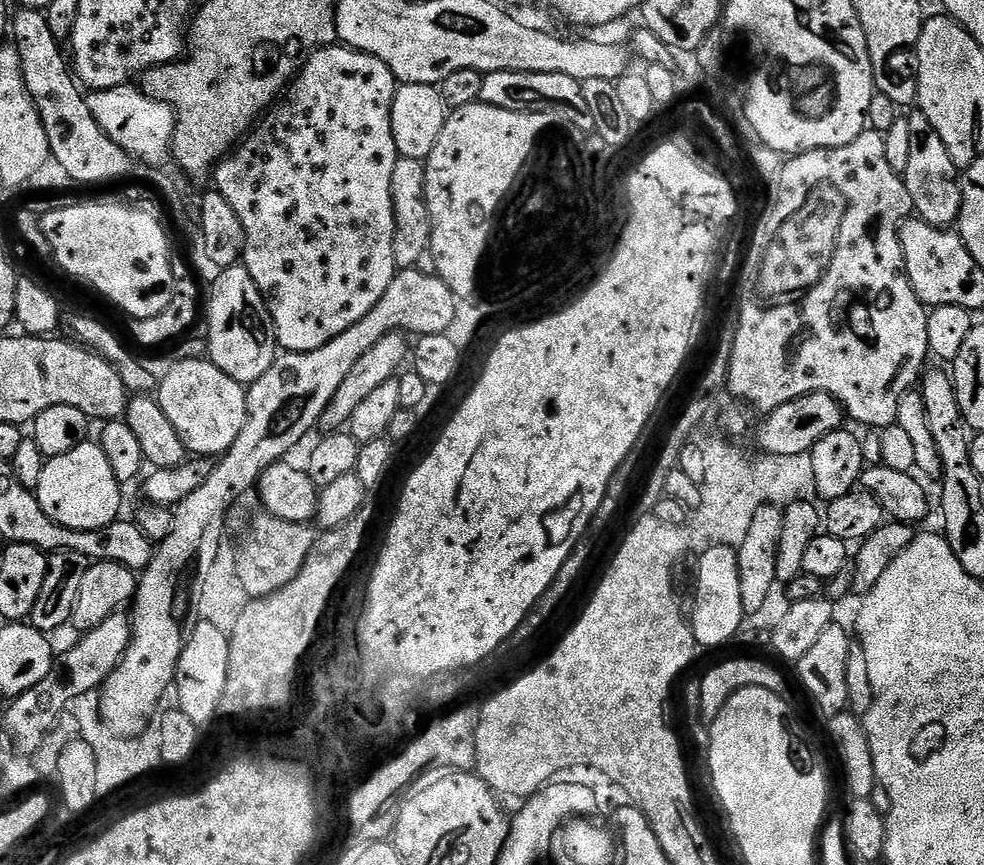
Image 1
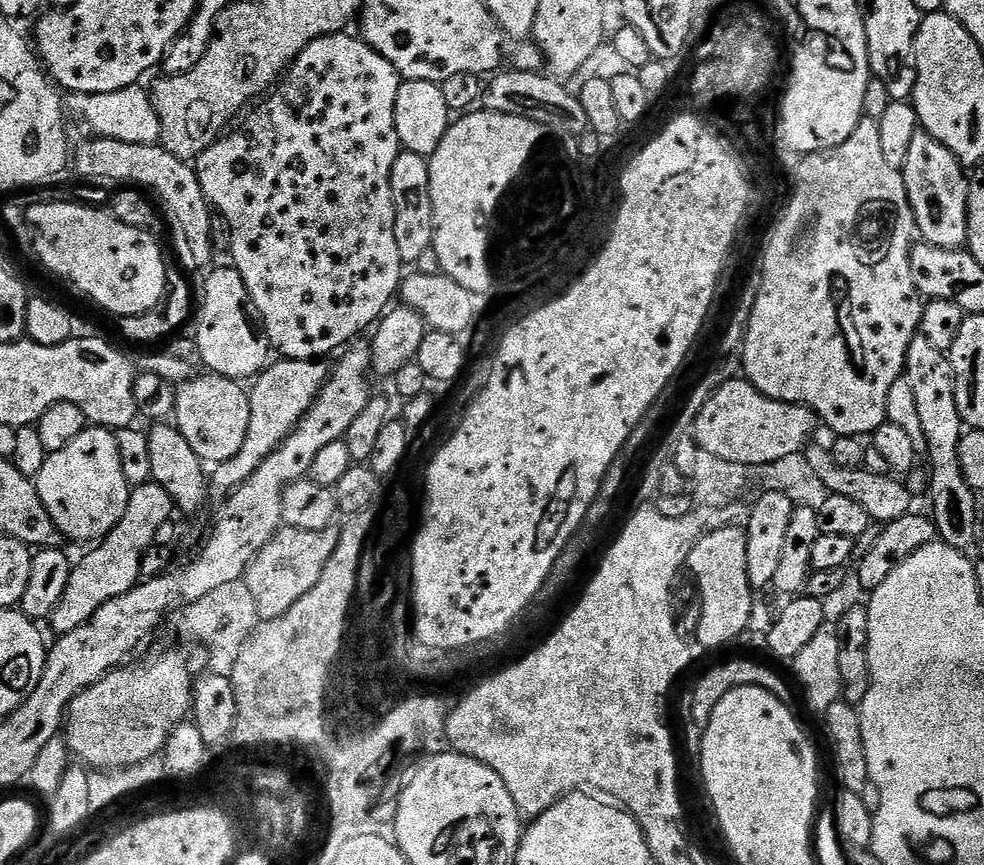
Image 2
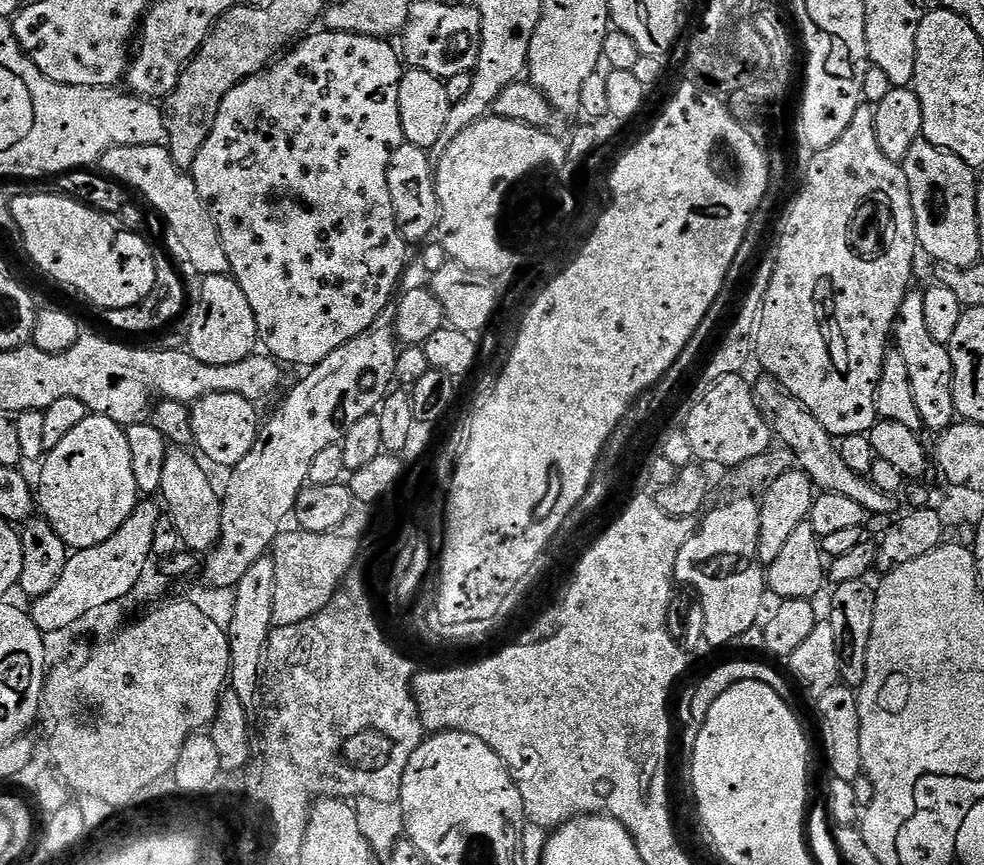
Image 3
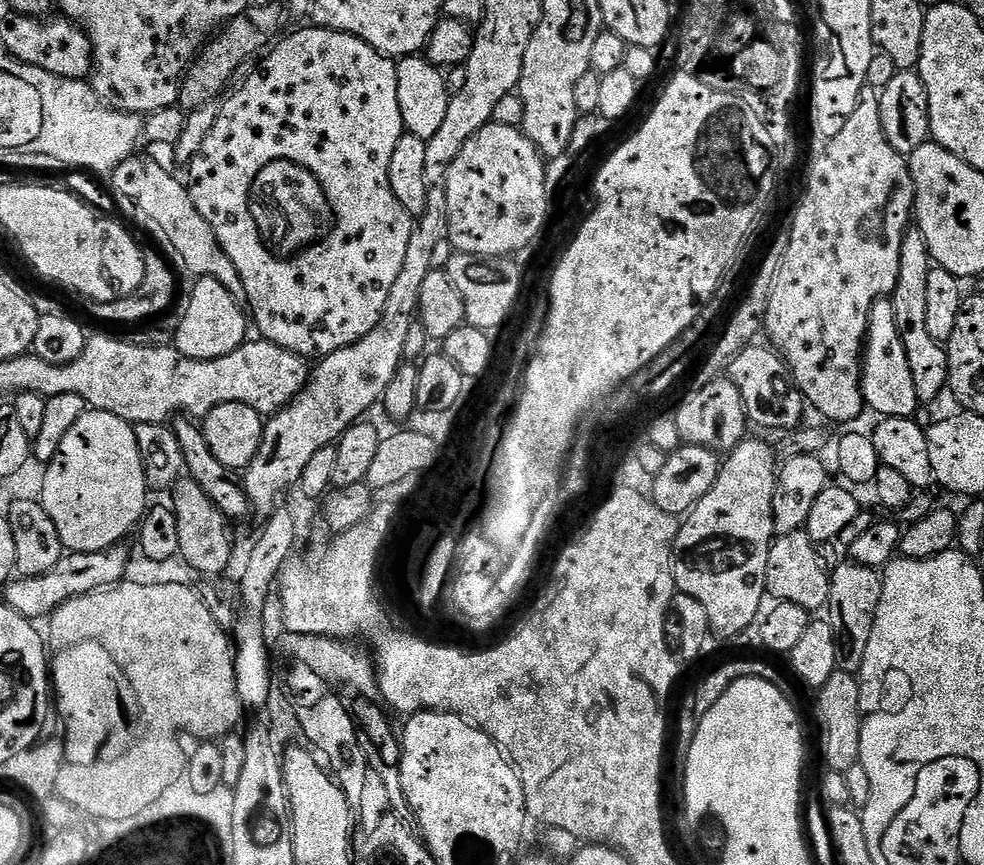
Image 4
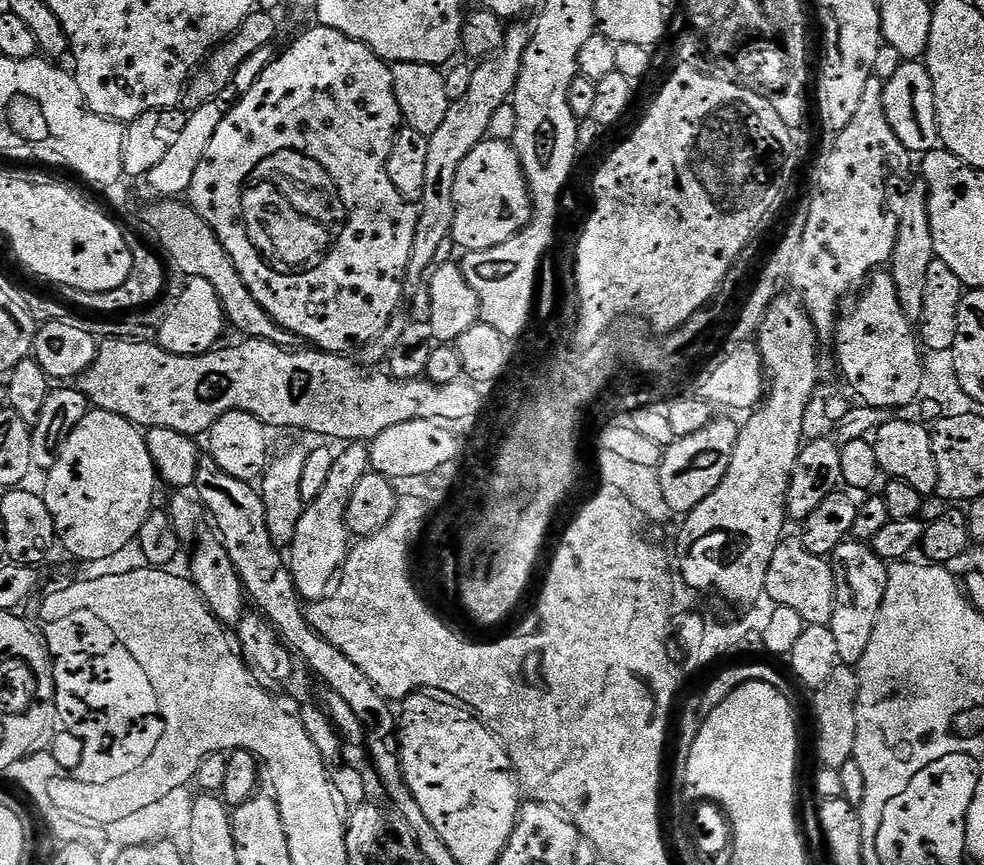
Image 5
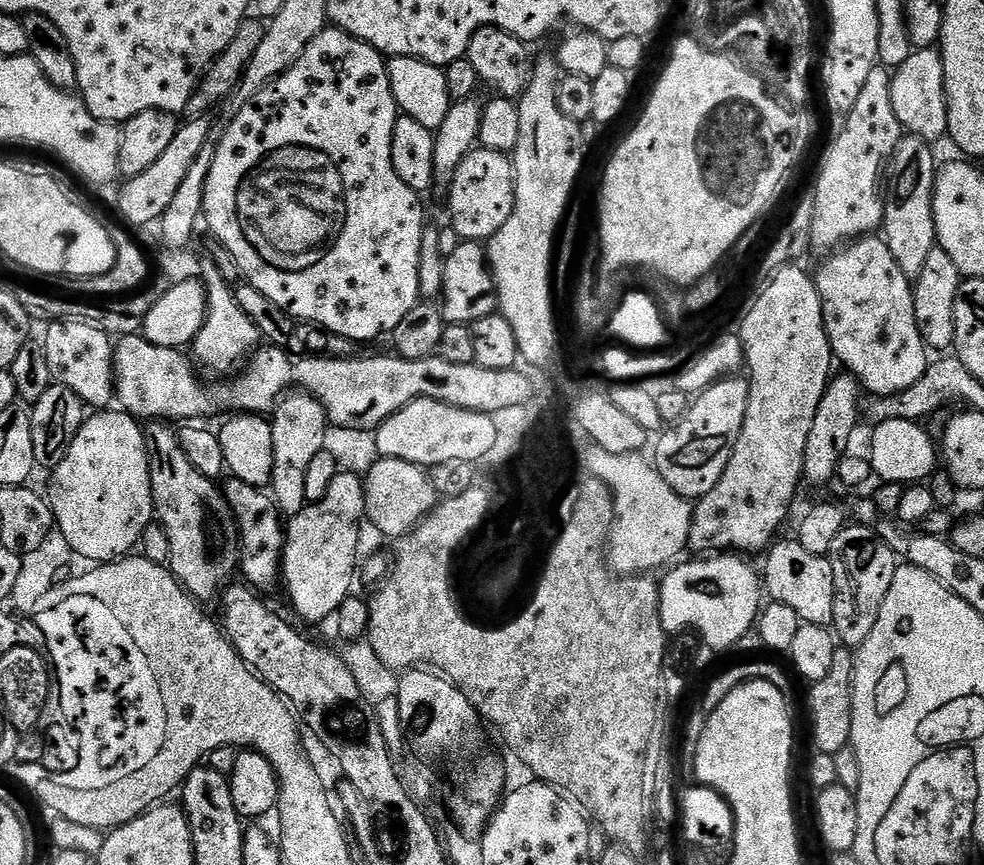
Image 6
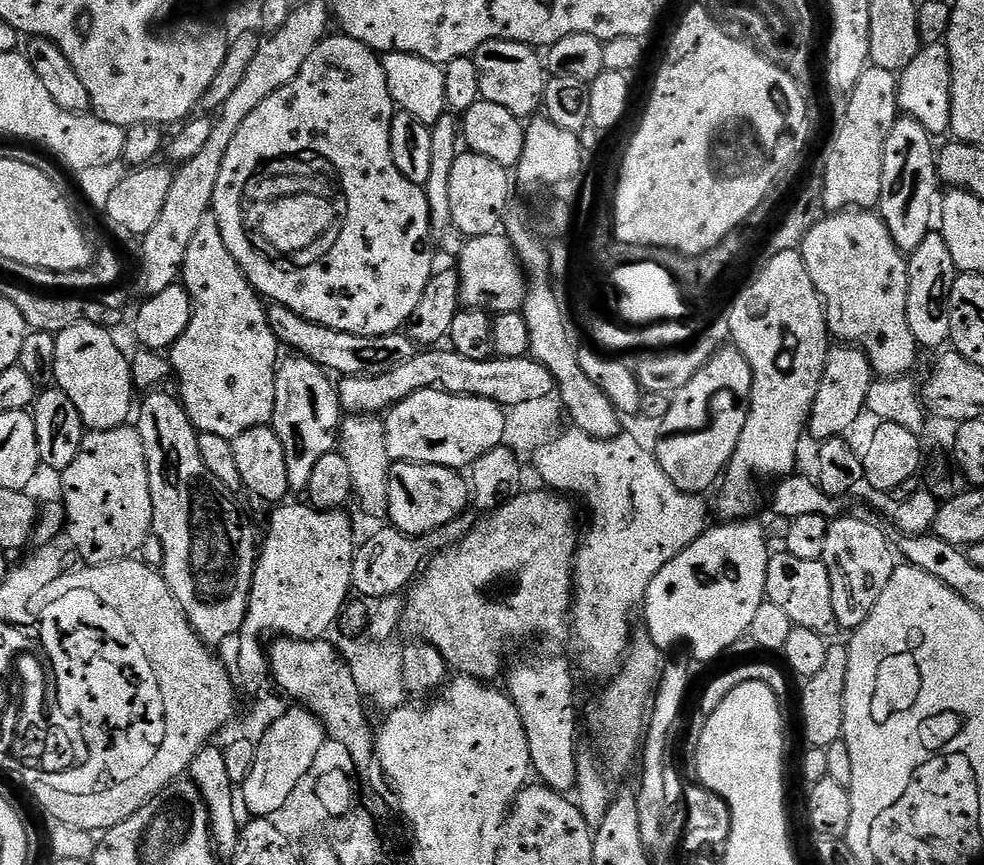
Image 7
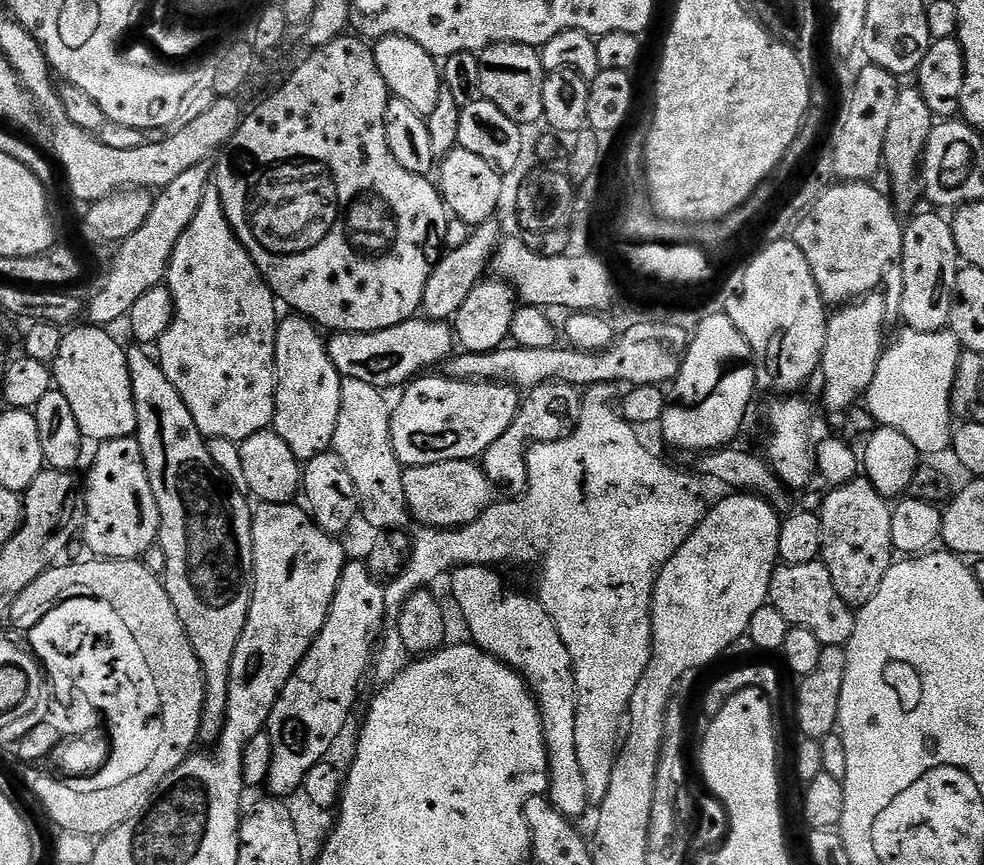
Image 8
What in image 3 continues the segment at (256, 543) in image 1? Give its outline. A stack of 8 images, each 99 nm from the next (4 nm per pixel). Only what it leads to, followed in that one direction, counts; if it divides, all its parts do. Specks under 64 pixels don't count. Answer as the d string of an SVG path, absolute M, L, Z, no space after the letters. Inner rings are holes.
M353 510L346 522L334 532L285 531L276 539L270 555L274 562L274 618L273 625L294 626L316 616L336 596L340 585L352 569L352 555L356 541L364 532L367 511Z

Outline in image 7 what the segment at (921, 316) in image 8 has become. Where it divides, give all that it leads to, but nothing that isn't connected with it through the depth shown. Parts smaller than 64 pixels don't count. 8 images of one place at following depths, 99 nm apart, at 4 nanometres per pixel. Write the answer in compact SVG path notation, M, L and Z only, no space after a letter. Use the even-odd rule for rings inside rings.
M933 230L926 238L922 238L922 246L914 250L907 257L908 262L908 293L906 294L906 322L910 322L910 330L914 334L917 345L921 349L938 348L943 349L950 340L950 294L958 275L958 269L954 258L950 258L950 246L946 246L944 237L939 231Z

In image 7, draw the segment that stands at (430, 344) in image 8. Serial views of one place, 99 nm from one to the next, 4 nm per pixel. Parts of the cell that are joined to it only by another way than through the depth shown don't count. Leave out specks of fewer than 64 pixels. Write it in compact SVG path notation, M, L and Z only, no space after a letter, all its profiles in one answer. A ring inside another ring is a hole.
M269 303L267 309L270 330L274 330L276 339L285 349L292 348L288 350L305 356L308 360L313 360L318 367L340 378L381 376L406 362L410 362L410 358L417 355L418 352L417 345L403 331L382 334L381 336L346 334L342 330L330 330L326 326L310 322L306 318L294 314L294 310L281 304Z

